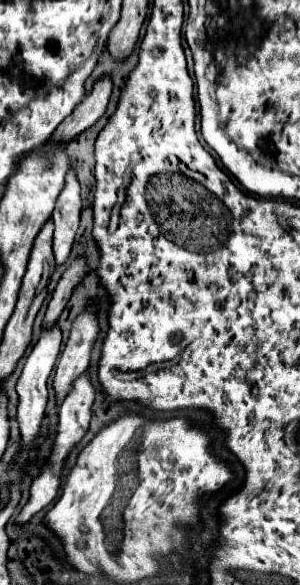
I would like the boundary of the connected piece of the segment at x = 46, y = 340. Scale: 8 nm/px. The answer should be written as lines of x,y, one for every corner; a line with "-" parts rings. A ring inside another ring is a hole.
54,323
50,329
42,329
40,333
40,339
38,343
34,345
32,353
28,355
26,359
26,365
24,365
24,371
18,379
18,385
16,385
16,391
18,391
18,397
20,397
20,405
18,405
18,421
20,421
20,433
24,437
24,443
32,443
36,439
36,429
40,427
40,421
44,417
44,409
46,409
46,403
48,403
48,389
46,389
46,383
48,383
48,377
56,365
56,359
58,359
58,351
60,351
60,341
62,341
62,331
58,327
58,323

